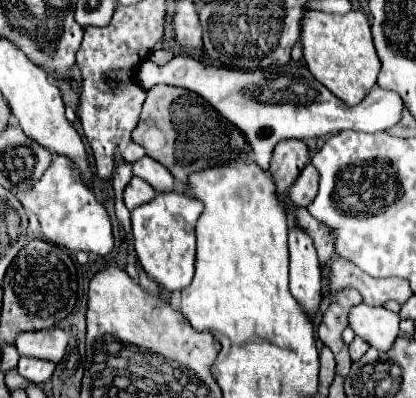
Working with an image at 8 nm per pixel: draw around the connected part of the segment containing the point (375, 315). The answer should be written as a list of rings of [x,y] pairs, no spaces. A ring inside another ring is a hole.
[[[358,304],[350,308],[348,314],[348,326],[354,330],[356,336],[360,336],[364,342],[368,342],[376,350],[390,350],[400,328],[398,314],[380,308],[380,306],[368,306]]]

